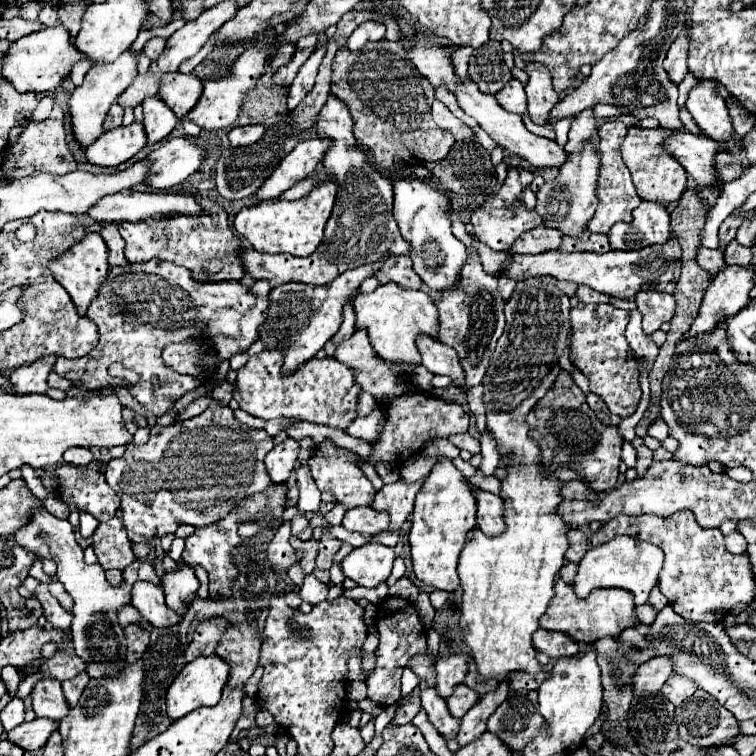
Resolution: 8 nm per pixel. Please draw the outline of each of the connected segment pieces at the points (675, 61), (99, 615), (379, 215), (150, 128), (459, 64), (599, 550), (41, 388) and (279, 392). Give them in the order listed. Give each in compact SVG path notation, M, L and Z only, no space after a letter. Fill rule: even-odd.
M685 26L679 36L675 38L675 42L671 44L669 52L667 52L667 58L665 58L665 70L671 78L671 82L679 84L685 74L689 72L687 70L687 46L689 46L689 28Z
M39 510L33 514L31 522L15 532L15 542L29 550L37 552L41 558L49 558L57 564L57 580L65 586L69 596L73 598L73 622L71 622L71 634L75 642L75 654L85 660L87 674L95 680L101 678L117 678L119 670L127 666L125 652L127 652L127 640L123 626L117 620L117 610L131 602L131 586L123 584L119 588L111 586L105 580L103 566L87 564L83 560L83 548L73 538L73 526L69 520L59 520L47 510Z
M329 94L325 106L317 116L317 134L321 138L331 138L333 146L327 150L323 164L327 174L331 174L337 184L337 200L329 218L329 228L325 230L325 238L321 246L307 258L297 258L289 254L261 254L253 248L241 248L241 262L245 274L255 280L265 280L271 286L279 286L285 282L305 282L305 284L329 284L339 274L349 268L357 268L373 258L379 258L383 252L409 256L409 242L397 230L397 222L393 218L393 184L377 172L373 164L369 164L367 156L357 148L353 138L353 120L349 108L343 100Z
M151 96L143 100L143 126L145 126L145 134L149 138L149 144L155 144L163 138L169 136L169 132L175 128L177 124L177 116L173 114L173 110L169 106L165 106L165 102L161 102L161 98Z
M469 46L467 48L459 48L459 50L453 52L453 68L455 68L455 74L457 74L457 80L459 82L469 80L467 68L469 68L471 54L473 54L473 48L469 48Z
M615 536L609 542L591 548L583 556L583 560L579 562L579 572L575 576L573 588L579 598L587 598L593 588L623 588L633 594L635 606L641 606L647 602L649 592L655 588L661 568L663 552L655 544L637 540L633 536Z
M49 354L45 358L39 358L35 360L31 366L19 366L11 372L9 376L9 382L15 386L15 390L21 394L21 392L27 392L27 394L45 394L49 384L47 384L47 378L49 378L49 372L55 364L55 356Z
M263 350L247 360L247 364L237 372L237 388L241 392L239 408L261 420L273 420L281 416L299 416L305 422L327 424L333 428L345 428L357 418L355 404L361 388L357 386L353 372L329 358L311 358L293 376L281 376L281 352Z

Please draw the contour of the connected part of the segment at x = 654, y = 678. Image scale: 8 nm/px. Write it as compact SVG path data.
M655 656L655 658L647 660L645 664L641 664L637 668L637 672L633 674L633 690L635 690L635 694L657 692L669 676L671 676L669 660Z

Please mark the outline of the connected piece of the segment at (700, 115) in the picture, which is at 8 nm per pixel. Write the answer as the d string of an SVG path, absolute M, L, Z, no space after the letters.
M701 80L699 86L689 92L687 110L703 134L727 146L737 144L725 100L717 94L713 80Z

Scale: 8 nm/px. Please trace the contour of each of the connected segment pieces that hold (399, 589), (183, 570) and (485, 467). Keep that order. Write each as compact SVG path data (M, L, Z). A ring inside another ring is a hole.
M401 578L401 580L397 580L391 588L389 588L389 594L393 594L393 596L401 596L401 598L405 600L409 600L409 602L413 602L419 594L419 588L409 580L409 578Z
M183 564L177 572L167 572L161 584L165 588L167 606L177 614L187 612L187 606L197 598L197 590L201 586L193 568L187 564Z
M489 430L481 432L481 456L483 462L479 466L479 472L485 476L493 476L495 468L499 466L499 452L497 452L497 440Z

